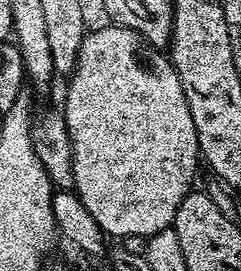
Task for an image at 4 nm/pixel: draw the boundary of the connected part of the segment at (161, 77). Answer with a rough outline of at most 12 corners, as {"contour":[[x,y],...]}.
{"contour":[[84,34],[73,193],[114,240],[167,229],[200,167],[169,57]]}

